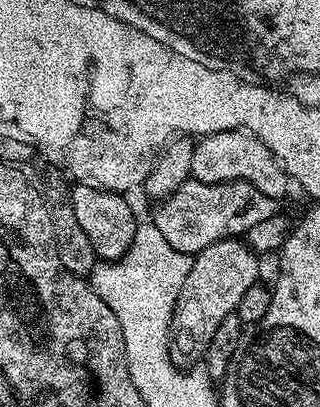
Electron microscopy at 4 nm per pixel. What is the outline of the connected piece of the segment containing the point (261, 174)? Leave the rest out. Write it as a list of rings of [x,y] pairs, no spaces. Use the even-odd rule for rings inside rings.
[[[243,129],[227,130],[217,134],[205,134],[196,142],[194,148],[194,164],[192,178],[202,184],[218,184],[219,182],[249,182],[266,196],[277,200],[290,187],[290,179],[284,172],[279,160],[254,135]]]

